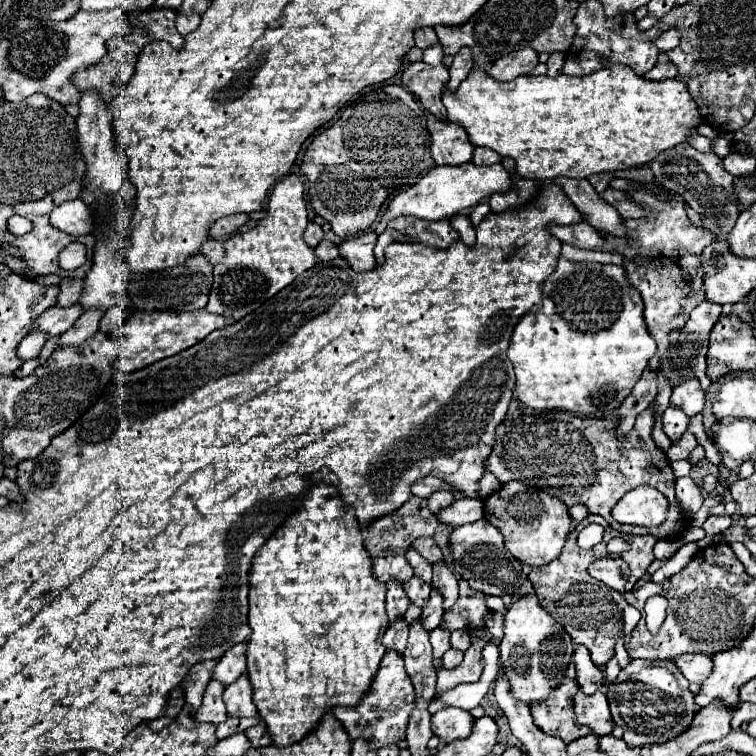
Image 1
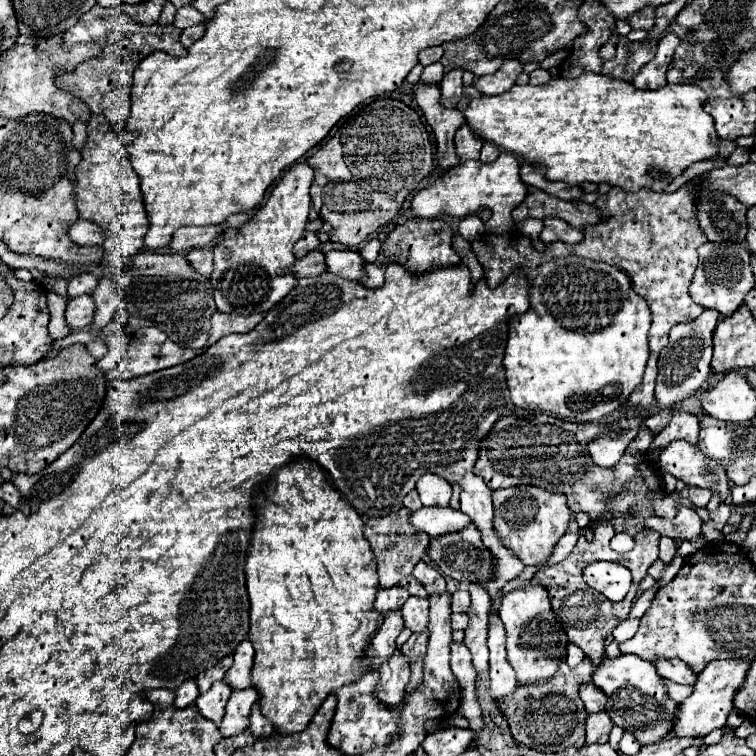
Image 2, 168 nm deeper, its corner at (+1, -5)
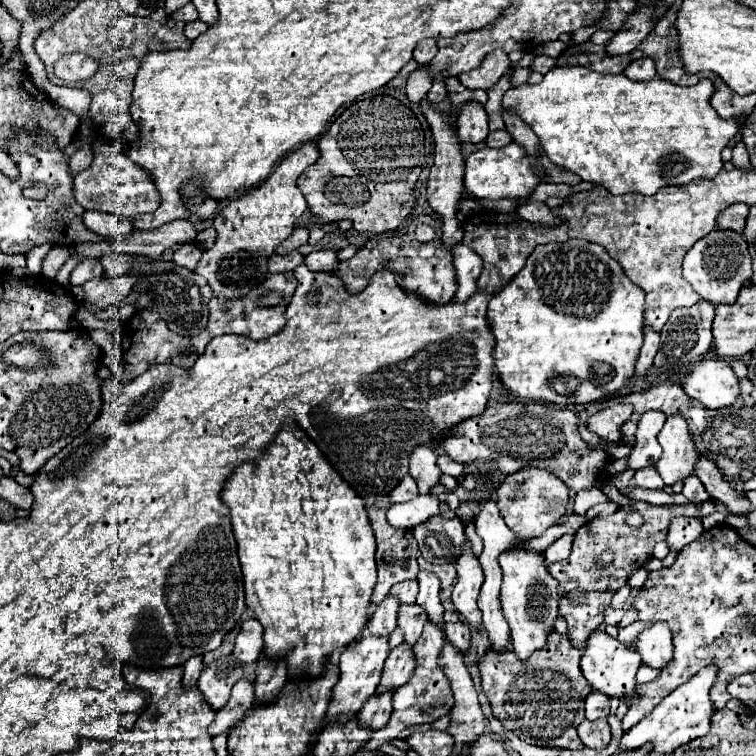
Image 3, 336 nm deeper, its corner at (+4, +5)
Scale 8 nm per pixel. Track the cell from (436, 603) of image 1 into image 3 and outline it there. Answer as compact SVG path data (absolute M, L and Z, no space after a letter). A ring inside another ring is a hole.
M397 646L391 650L385 668L383 668L383 676L381 682L377 686L377 692L385 692L385 690L395 690L399 686L403 686L411 674L413 674L413 646Z

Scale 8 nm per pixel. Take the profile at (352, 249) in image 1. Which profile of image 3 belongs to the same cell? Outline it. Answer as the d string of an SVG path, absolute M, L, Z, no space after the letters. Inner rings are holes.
M317 250L317 252L311 252L305 258L305 264L309 266L309 270L315 270L315 272L335 272L337 266L339 266L337 250Z

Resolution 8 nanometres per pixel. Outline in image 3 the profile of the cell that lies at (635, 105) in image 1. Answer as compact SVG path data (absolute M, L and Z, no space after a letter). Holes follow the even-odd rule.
M555 66L553 70L549 70L545 74L545 78L539 82L539 84L521 84L517 88L509 88L505 94L503 94L503 110L507 112L513 112L517 114L525 124L531 126L531 130L539 136L541 140L541 146L545 150L545 156L555 164L555 166L561 166L565 170L571 170L575 174L579 174L583 180L589 180L589 182L595 182L599 186L605 186L611 194L627 194L627 192L639 192L639 194L655 194L659 188L663 186L675 186L675 184L685 184L685 182L691 182L695 178L713 178L717 174L717 170L723 168L723 162L721 162L721 150L729 144L729 140L739 132L739 126L735 120L723 120L723 118L717 118L715 110L711 108L709 100L711 100L711 94L713 94L713 82L709 78L703 78L699 80L699 84L695 86L679 86L679 84L673 84L669 80L663 80L663 78L653 78L649 82L633 82L629 80L625 74L599 74L599 72L593 72L591 68L587 66L573 66L573 68L559 68Z

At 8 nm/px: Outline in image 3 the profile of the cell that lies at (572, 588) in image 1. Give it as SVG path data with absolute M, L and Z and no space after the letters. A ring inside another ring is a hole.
M635 502L633 506L623 506L619 512L615 512L609 518L593 518L585 524L579 534L575 534L571 556L563 562L549 564L549 574L559 582L559 614L567 622L567 636L575 648L583 648L587 638L597 630L597 626L603 622L605 608L611 606L613 594L627 582L627 578L643 566L653 556L653 546L661 540L665 540L669 522L673 516L697 516L697 506L651 506L647 502ZM631 512L639 512L643 516L643 524L639 528L633 528L625 522L625 516ZM593 526L593 530L589 530ZM583 532L583 534L581 534ZM603 552L613 552L613 562L603 566L599 564L599 556Z

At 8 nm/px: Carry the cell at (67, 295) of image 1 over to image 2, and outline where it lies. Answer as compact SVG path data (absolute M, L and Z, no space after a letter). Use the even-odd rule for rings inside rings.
M80 274L68 282L68 294L70 294L70 298L82 296L82 294L92 294L96 290L96 286L98 286L98 278L94 274Z

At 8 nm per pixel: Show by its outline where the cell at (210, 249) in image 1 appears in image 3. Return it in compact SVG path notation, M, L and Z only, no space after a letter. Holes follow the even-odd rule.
M181 244L173 254L173 262L189 270L195 270L199 260L201 260L201 250L195 244Z

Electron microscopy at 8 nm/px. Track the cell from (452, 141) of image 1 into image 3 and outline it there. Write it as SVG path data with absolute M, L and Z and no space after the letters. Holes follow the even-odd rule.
M469 102L461 110L461 114L457 118L457 134L459 134L461 142L469 142L469 144L479 144L487 138L489 122L487 122L487 114L481 104Z

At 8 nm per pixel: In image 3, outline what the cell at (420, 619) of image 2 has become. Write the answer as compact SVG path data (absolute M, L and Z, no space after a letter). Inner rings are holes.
M413 604L413 606L399 606L397 618L399 618L397 624L405 632L405 642L409 646L413 646L419 640L421 630L423 630L423 624L427 620L425 610L421 610L421 606L417 606L417 604Z

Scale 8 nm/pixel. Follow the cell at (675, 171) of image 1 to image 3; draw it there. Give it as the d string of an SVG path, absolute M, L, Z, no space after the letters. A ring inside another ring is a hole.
M731 204L727 206L719 218L717 218L717 226L719 230L735 230L735 232L743 232L745 228L745 220L749 214L749 206L747 204Z

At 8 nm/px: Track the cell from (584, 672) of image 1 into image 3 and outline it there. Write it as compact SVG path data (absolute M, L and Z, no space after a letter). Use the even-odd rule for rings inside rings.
M593 690L585 698L585 716L587 716L587 720L605 718L609 714L609 702L611 702L611 698L607 694L601 694L599 690Z

